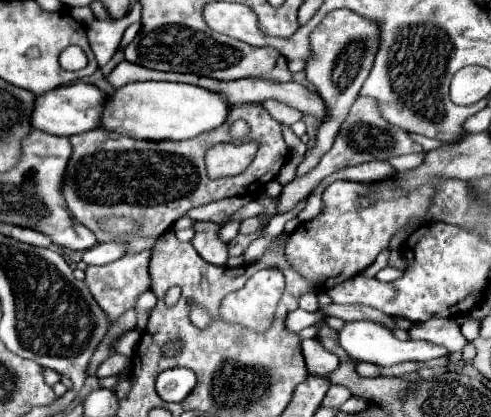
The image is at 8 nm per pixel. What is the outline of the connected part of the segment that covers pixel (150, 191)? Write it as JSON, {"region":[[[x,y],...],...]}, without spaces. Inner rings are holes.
{"region":[[[261,104],[233,106],[231,116],[223,126],[181,142],[133,140],[103,128],[71,136],[69,140],[73,144],[73,156],[67,166],[63,196],[71,214],[81,224],[91,228],[99,242],[109,242],[115,238],[99,226],[99,218],[107,216],[133,218],[139,224],[139,236],[133,236],[129,252],[151,250],[155,238],[167,232],[169,226],[177,218],[185,216],[185,212],[189,212],[191,208],[205,206],[209,202],[217,202],[223,198],[249,196],[251,188],[255,192],[257,188],[271,182],[289,156],[289,148],[281,134],[281,124],[273,120]],[[235,120],[245,120],[249,124],[247,140],[257,140],[259,152],[251,168],[247,168],[247,172],[227,180],[211,180],[205,172],[205,152],[219,142],[231,140],[229,128],[231,122]],[[77,166],[79,166],[79,186],[77,186]]]}

